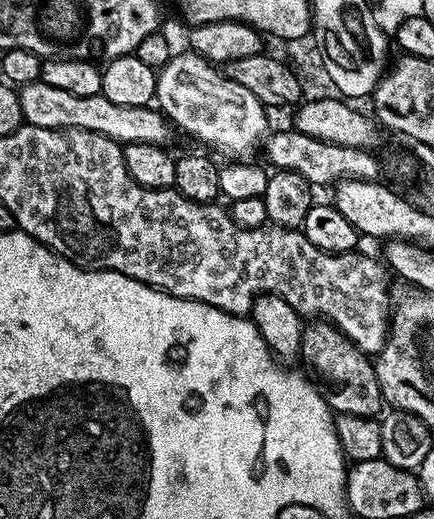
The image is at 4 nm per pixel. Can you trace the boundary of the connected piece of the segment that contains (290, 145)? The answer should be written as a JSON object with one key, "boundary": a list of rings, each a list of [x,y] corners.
{"boundary":[[[297,130],[290,132],[271,131],[264,141],[264,156],[274,163],[275,169],[295,171],[303,175],[313,186],[329,184],[334,186],[342,180],[377,181],[378,160],[373,151],[356,146],[336,146],[332,142],[324,142],[320,138],[312,138]]]}

